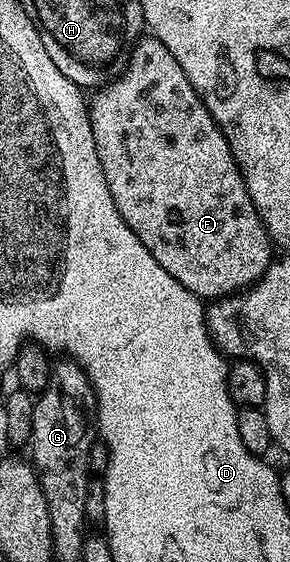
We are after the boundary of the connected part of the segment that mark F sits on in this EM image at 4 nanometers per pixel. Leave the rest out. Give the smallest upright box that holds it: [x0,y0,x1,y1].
[88,35,274,299]

